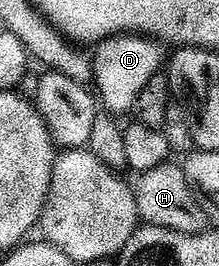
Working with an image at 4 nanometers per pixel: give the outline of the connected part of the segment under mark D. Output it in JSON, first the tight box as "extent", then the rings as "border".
{"extent":[92,34,166,114],"border":[[[139,34],[110,36],[95,45],[92,56],[92,73],[99,103],[103,107],[105,104],[109,108],[105,109],[112,114],[131,113],[136,103],[139,102],[141,94],[159,77],[156,75],[159,74],[160,67],[166,64],[164,48],[163,43]]]}

